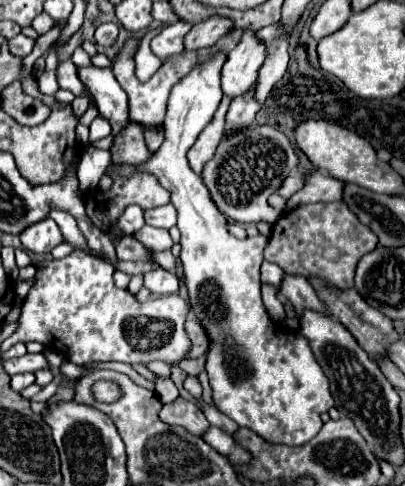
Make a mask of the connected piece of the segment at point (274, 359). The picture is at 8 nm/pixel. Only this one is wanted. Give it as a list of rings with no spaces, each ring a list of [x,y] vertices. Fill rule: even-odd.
[[[216,53],[172,87],[164,121],[166,139],[146,163],[114,163],[108,165],[106,175],[118,173],[120,177],[132,177],[136,173],[152,173],[172,193],[172,205],[178,211],[178,229],[182,233],[180,263],[190,309],[210,339],[206,373],[216,409],[266,441],[302,445],[320,431],[320,413],[334,405],[328,379],[316,363],[308,341],[296,331],[282,329],[266,313],[260,297],[260,265],[268,239],[258,235],[240,241],[230,235],[226,217],[212,201],[202,177],[190,169],[186,159],[188,149],[210,123],[222,99],[220,69],[224,61],[226,55]]]

